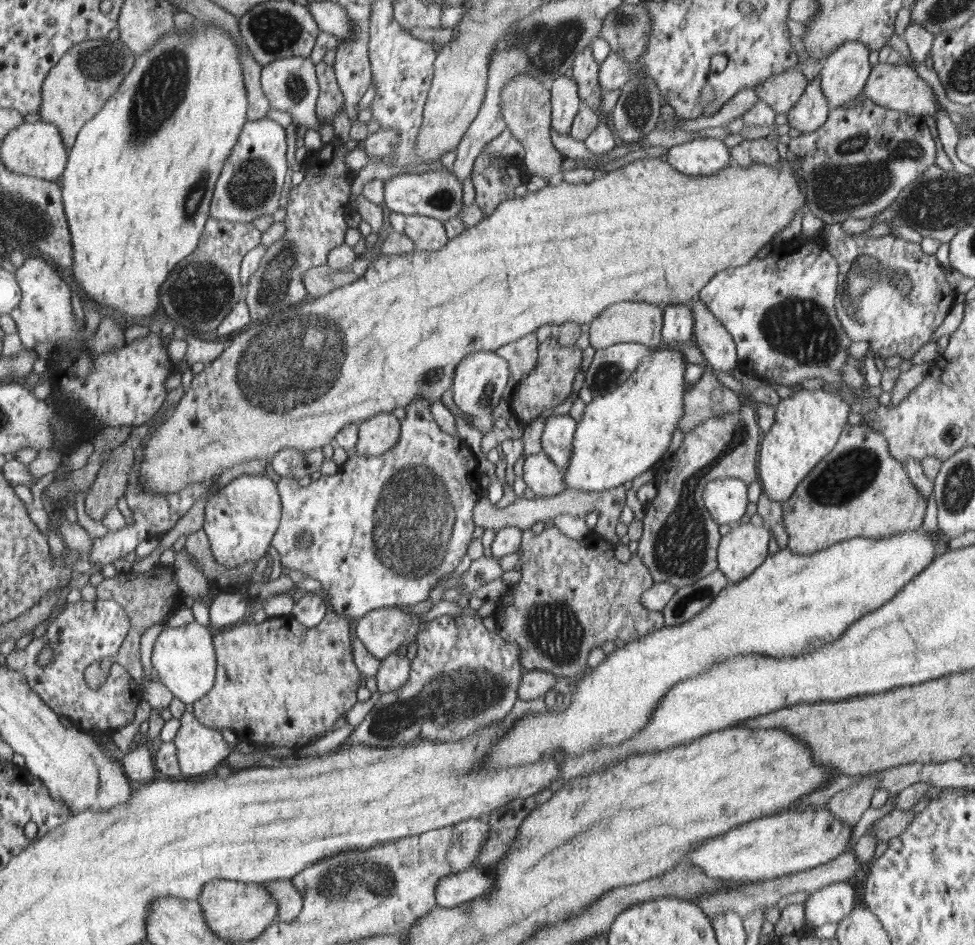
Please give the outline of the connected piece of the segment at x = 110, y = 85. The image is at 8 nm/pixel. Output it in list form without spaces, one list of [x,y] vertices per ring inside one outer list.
[[[86,40],[71,48],[59,64],[51,69],[43,83],[43,102],[39,107],[40,121],[58,125],[68,152],[75,146],[79,131],[107,104],[120,84],[135,66],[137,55],[118,40]]]

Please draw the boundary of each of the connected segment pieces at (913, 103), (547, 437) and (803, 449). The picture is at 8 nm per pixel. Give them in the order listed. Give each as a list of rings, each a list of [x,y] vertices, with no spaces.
[[[879,62],[876,66],[871,66],[871,73],[868,80],[866,80],[862,95],[866,95],[868,99],[872,99],[874,103],[880,104],[881,107],[920,118],[926,116],[936,118],[938,110],[940,110],[934,90],[928,85],[928,82],[918,77],[918,73],[910,65]]]
[[[570,414],[551,415],[545,423],[541,436],[542,450],[564,473],[572,457],[576,422]]]
[[[797,387],[794,395],[780,399],[780,402],[775,407],[774,423],[772,423],[768,433],[764,435],[764,442],[760,444],[759,482],[761,483],[763,494],[782,503],[794,494],[796,487],[804,480],[805,476],[812,472],[816,464],[832,452],[842,429],[848,424],[848,414],[851,411],[851,406],[850,400],[840,394],[825,392],[822,389],[804,390]]]

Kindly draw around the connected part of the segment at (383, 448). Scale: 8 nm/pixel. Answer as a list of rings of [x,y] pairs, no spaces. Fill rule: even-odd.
[[[380,413],[362,421],[355,446],[356,454],[362,456],[384,454],[396,446],[401,430],[400,419],[393,413]]]

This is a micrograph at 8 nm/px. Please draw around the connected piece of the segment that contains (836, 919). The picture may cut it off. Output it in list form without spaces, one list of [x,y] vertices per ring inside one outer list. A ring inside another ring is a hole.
[[[852,881],[830,884],[816,890],[805,902],[805,922],[814,928],[828,923],[839,923],[846,918],[856,904],[856,892]]]

